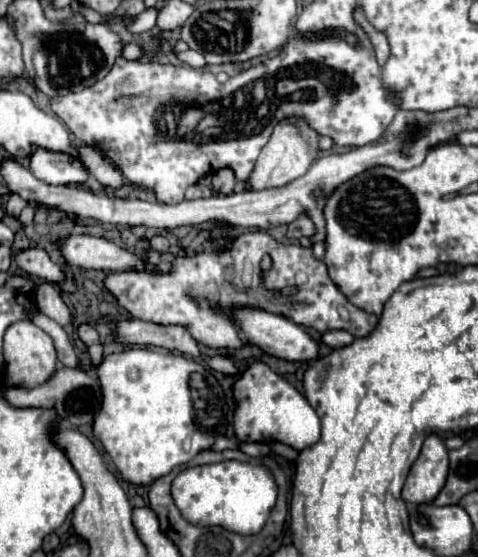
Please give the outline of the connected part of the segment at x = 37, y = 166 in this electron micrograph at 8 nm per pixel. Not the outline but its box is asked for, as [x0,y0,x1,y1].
[29,148,89,184]

